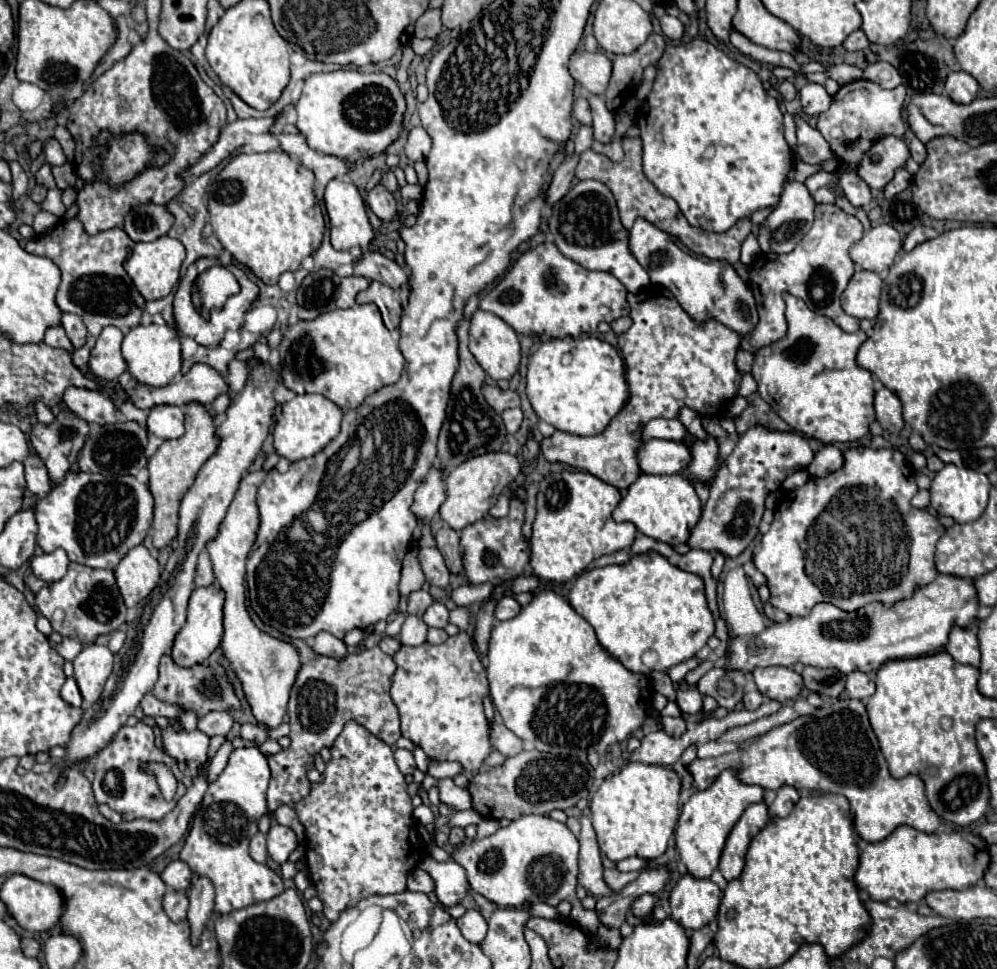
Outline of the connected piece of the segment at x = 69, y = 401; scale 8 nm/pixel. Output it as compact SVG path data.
M70 386L62 396L66 408L88 424L110 424L116 418L116 406L108 394Z

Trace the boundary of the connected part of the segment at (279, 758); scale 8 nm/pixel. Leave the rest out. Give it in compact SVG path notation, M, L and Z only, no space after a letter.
M378 646L358 654L348 654L342 660L316 656L300 666L288 700L292 742L284 752L268 758L272 770L272 780L268 786L268 812L274 812L282 804L294 806L306 798L306 794L310 794L312 782L308 780L308 770L314 768L314 758L320 754L320 750L334 744L334 738L338 738L346 722L354 720L388 746L396 744L396 740L402 736L400 720L388 694L390 676L394 670L396 664L392 656L384 654Z

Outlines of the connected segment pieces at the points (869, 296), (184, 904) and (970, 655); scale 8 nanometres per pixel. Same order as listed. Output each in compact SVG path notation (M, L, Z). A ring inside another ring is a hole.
M856 270L842 294L844 312L854 318L874 320L878 316L880 290L882 290L882 278L876 272Z
M168 888L166 894L164 894L164 910L166 910L170 920L174 920L174 922L184 920L186 912L188 912L188 896L186 896L186 892Z
M954 626L954 630L950 630L950 642L946 644L946 652L960 664L980 666L978 638L976 632L970 628Z

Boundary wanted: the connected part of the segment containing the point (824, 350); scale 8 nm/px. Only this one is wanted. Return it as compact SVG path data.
M786 294L786 320L788 334L782 340L764 346L756 352L752 374L758 382L760 396L774 408L774 412L782 420L786 420L796 432L804 434L806 438L814 438L824 444L860 440L868 434L868 426L874 420L874 380L868 370L856 364L856 352L868 336L864 334L864 330L852 334L844 332L830 318L814 314L806 306L806 302L790 294Z

